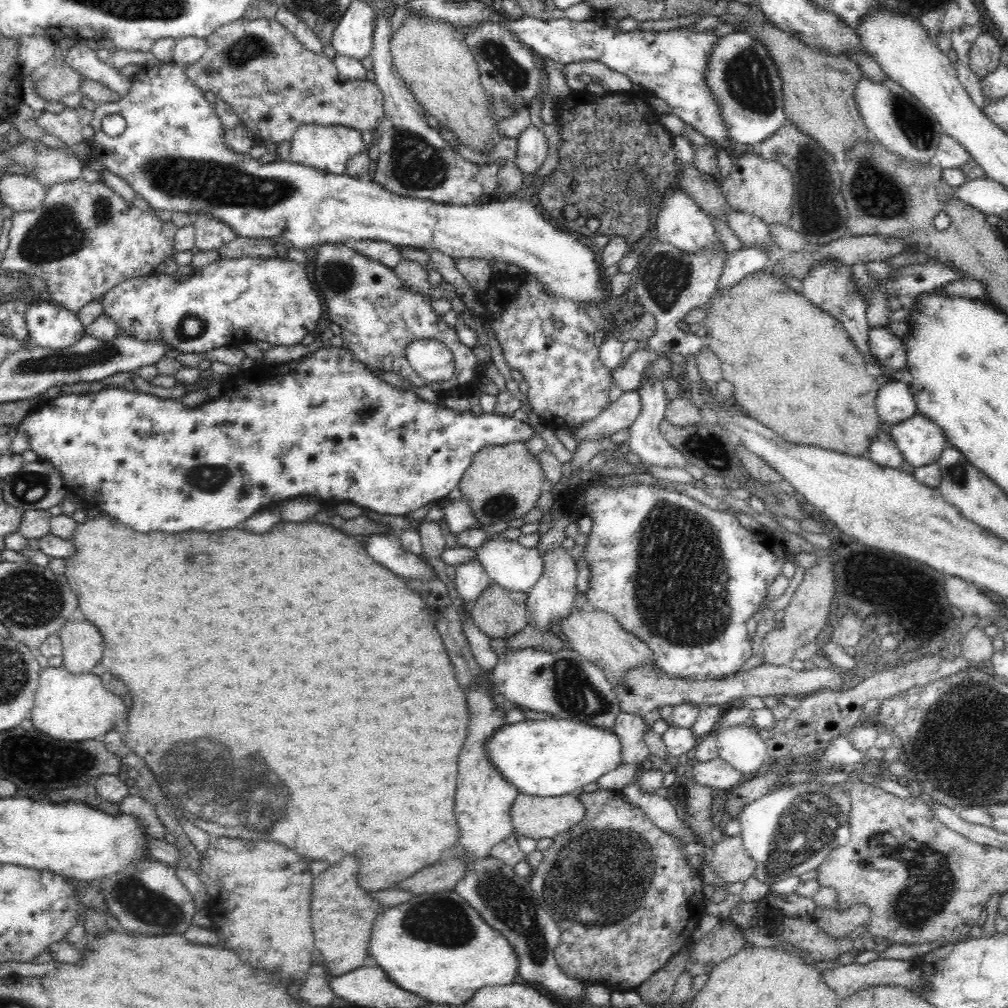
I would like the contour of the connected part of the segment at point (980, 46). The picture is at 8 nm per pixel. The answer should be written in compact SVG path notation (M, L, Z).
M983 32L976 37L974 44L968 52L968 67L976 76L984 78L987 74L999 68L1002 43L990 34Z

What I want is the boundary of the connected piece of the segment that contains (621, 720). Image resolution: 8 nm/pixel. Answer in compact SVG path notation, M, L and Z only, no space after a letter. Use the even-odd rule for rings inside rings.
M626 712L618 714L615 734L620 742L619 764L630 764L638 769L653 761L643 741L644 729L648 728L640 716L632 716Z

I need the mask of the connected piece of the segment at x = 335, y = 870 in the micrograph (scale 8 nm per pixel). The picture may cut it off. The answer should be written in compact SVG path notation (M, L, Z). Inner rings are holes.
M346 856L312 879L309 915L314 949L320 955L319 964L330 977L347 974L369 963L368 942L372 922L383 910L381 905L368 897L368 891L356 884L356 870L356 862Z

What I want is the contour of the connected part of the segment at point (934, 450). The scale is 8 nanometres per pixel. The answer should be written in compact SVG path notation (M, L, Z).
M920 413L895 424L890 436L896 441L905 462L915 466L915 469L938 464L948 443L944 430Z

